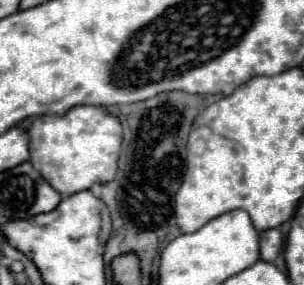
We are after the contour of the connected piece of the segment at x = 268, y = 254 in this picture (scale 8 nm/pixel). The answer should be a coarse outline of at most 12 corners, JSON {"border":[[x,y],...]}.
{"border":[[277,228],[261,232],[261,258],[273,262],[283,236]]}

